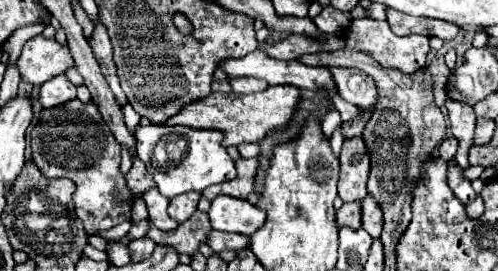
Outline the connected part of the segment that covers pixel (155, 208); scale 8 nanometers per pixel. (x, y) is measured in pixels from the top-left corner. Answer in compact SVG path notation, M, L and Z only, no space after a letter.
M151 189L151 193L145 193L143 199L145 199L147 209L149 209L149 221L157 229L161 229L161 231L177 229L177 223L171 221L171 217L167 215L167 205L169 205L167 197L163 197L157 189Z

